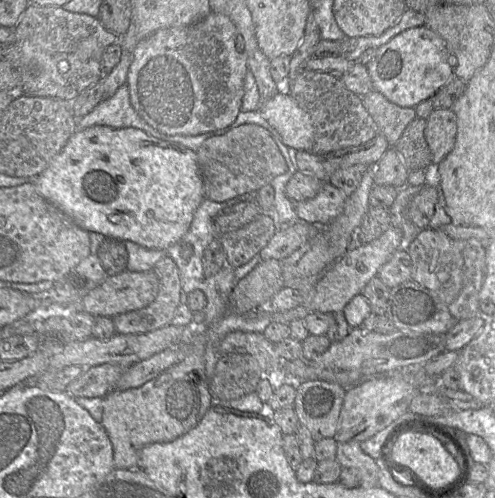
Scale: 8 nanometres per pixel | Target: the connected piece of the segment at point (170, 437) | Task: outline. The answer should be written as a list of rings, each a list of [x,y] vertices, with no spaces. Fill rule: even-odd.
[[[205,324],[198,327],[191,347],[176,364],[138,387],[113,389],[103,397],[100,423],[111,441],[115,468],[139,470],[139,455],[143,447],[173,441],[184,435],[213,405],[205,370],[207,330]]]

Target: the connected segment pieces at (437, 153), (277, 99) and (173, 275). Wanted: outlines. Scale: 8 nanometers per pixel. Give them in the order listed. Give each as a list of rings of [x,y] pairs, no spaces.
[[[452,109],[432,110],[424,130],[425,140],[432,155],[432,164],[439,165],[452,151],[456,133],[456,116]]]
[[[281,88],[274,97],[267,101],[262,101],[258,110],[278,132],[280,139],[287,147],[291,150],[311,151],[314,140],[314,126],[310,115],[297,104],[286,89]]]
[[[166,255],[152,268],[159,279],[159,290],[153,302],[144,308],[113,317],[116,333],[135,334],[150,332],[171,323],[180,304],[181,282],[176,263]]]

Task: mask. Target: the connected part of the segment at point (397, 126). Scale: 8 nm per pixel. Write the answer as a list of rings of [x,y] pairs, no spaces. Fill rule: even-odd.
[[[376,90],[361,97],[363,106],[374,120],[379,135],[383,135],[393,148],[407,125],[417,118],[414,108],[402,108]]]

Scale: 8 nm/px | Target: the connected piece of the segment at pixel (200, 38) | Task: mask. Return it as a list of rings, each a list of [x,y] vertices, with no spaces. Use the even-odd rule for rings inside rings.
[[[211,11],[205,18],[185,26],[159,29],[136,44],[129,67],[126,84],[129,87],[130,102],[135,111],[153,128],[170,135],[199,135],[222,129],[232,124],[241,111],[244,95],[244,79],[247,72],[247,54],[244,39],[232,20],[221,13]]]

